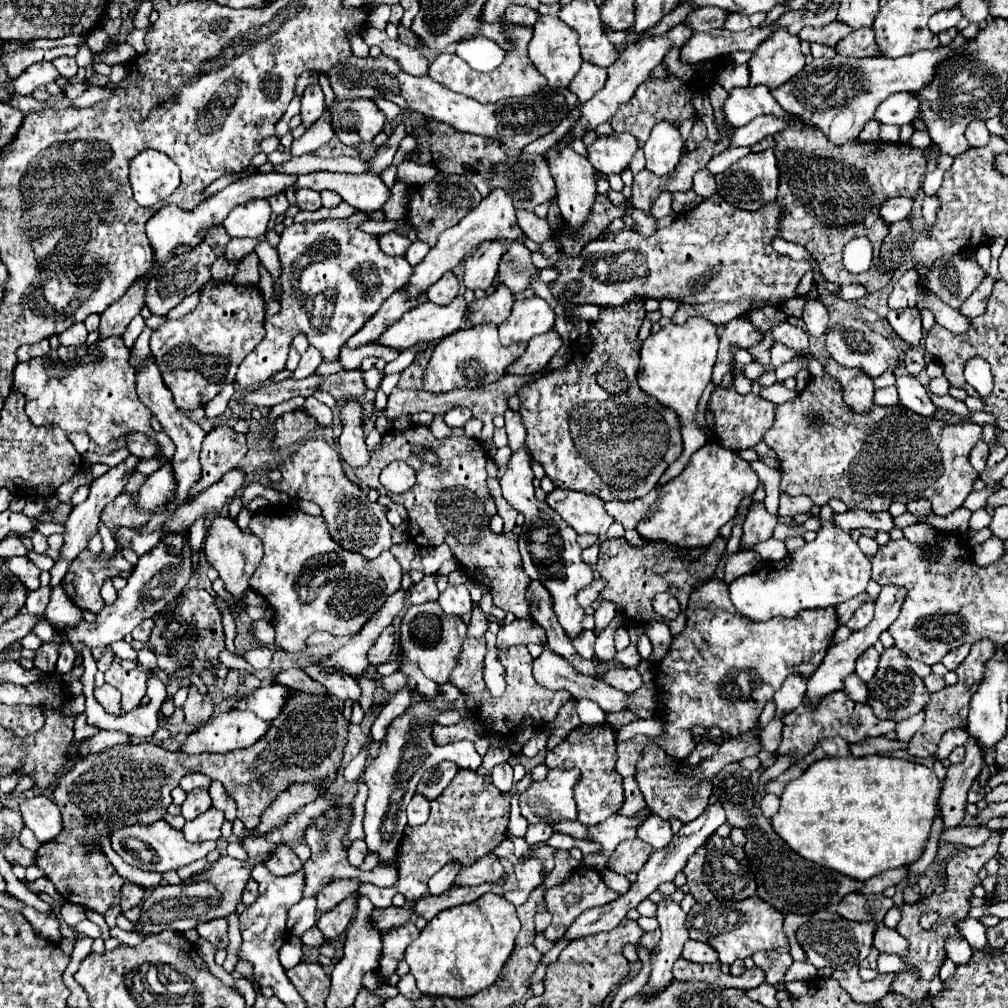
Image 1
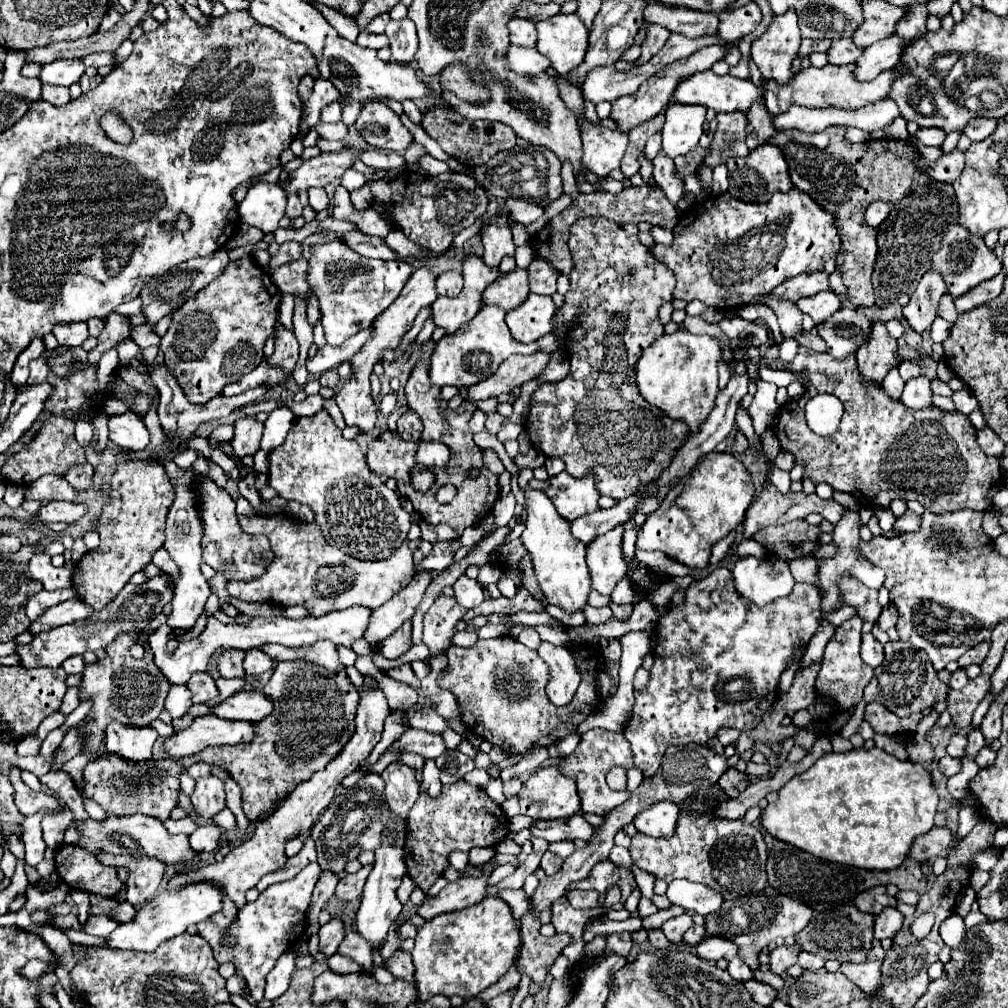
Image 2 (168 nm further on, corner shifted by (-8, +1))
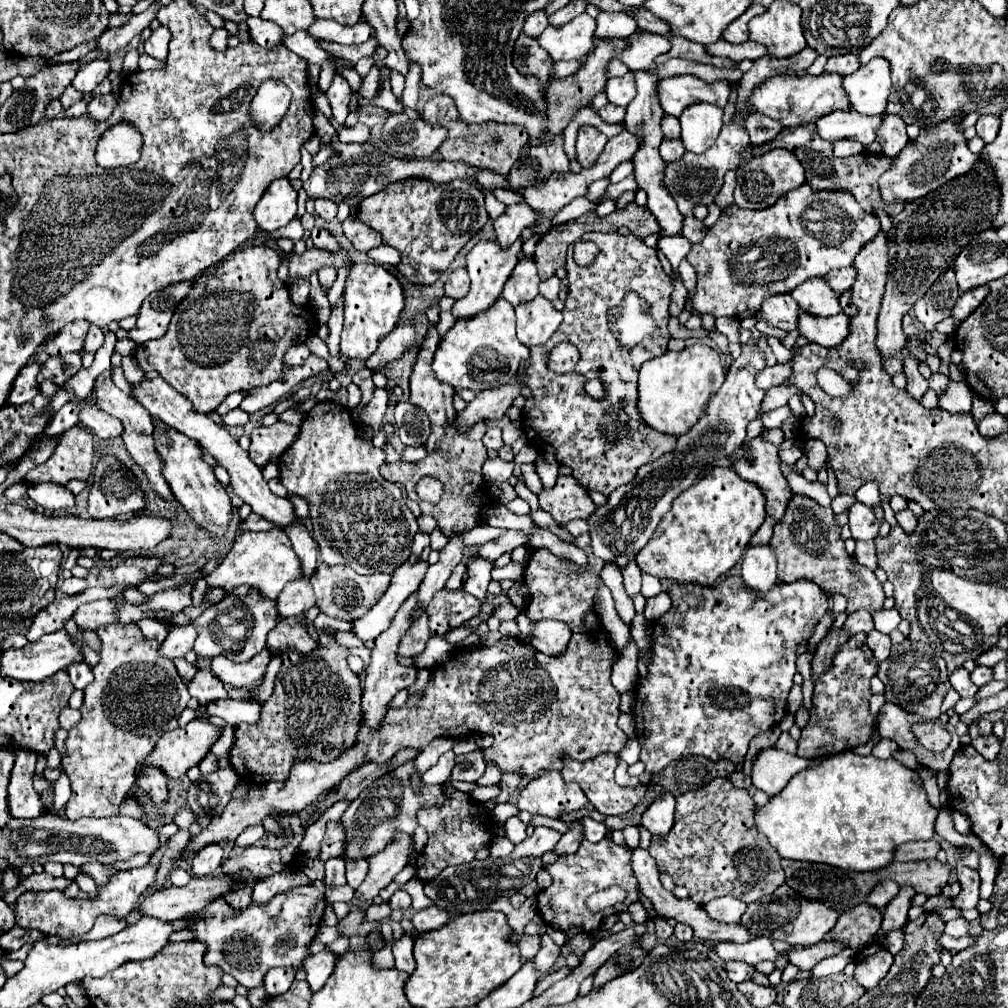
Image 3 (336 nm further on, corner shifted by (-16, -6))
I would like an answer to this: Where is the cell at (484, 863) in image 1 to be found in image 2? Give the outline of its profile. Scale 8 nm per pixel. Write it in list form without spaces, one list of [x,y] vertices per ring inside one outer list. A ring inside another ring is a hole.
[[[488,866],[484,870],[484,876],[480,878],[460,878],[458,882],[446,884],[446,888],[442,888],[438,896],[426,898],[418,906],[418,914],[424,920],[430,920],[438,914],[454,912],[454,910],[462,910],[472,904],[478,904],[480,900],[486,898],[486,880],[490,878],[490,874],[492,874],[492,868]]]

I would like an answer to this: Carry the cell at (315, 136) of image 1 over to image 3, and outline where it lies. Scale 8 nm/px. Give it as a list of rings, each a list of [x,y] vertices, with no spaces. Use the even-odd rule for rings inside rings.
[[[306,29],[296,31],[296,33],[292,33],[292,35],[284,35],[282,41],[284,41],[284,45],[286,45],[290,51],[294,51],[294,53],[300,55],[300,57],[304,57],[308,63],[316,63],[316,65],[320,65],[320,67],[322,67],[324,63],[330,63],[330,65],[334,67],[334,73],[336,73],[336,75],[342,75],[342,73],[340,73],[342,67],[344,67],[344,69],[352,69],[350,61],[340,59],[340,57],[334,57],[330,51],[326,51],[326,49],[320,45],[320,39],[312,37]]]

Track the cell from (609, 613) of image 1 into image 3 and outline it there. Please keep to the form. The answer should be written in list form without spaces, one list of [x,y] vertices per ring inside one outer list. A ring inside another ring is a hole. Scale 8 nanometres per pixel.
[[[632,561],[634,565],[628,565],[628,569],[624,569],[624,587],[628,597],[634,597],[640,593],[640,569],[636,565],[636,561]]]

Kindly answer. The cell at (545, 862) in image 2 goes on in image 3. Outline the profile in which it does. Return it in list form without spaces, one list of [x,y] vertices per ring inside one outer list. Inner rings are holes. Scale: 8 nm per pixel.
[[[610,837],[602,839],[600,843],[588,843],[584,839],[574,855],[558,857],[552,865],[548,865],[546,871],[552,877],[552,885],[538,893],[538,913],[540,913],[540,917],[548,925],[558,927],[564,933],[568,933],[570,929],[578,929],[582,933],[598,931],[602,919],[608,917],[608,911],[588,913],[588,907],[586,907],[588,893],[598,891],[598,889],[606,889],[606,887],[612,887],[612,885],[620,885],[620,887],[624,887],[628,891],[628,903],[624,903],[620,907],[622,911],[630,903],[640,901],[640,887],[638,887],[638,881],[636,881],[636,877],[632,873],[630,857],[632,857],[632,851],[616,845]]]

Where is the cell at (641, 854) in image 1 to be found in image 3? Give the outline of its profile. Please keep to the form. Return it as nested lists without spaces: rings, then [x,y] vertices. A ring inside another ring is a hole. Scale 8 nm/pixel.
[[[716,779],[698,791],[688,791],[676,797],[676,823],[664,837],[652,837],[650,855],[656,859],[658,871],[674,879],[690,891],[690,899],[704,905],[716,897],[732,895],[744,903],[754,903],[764,895],[772,895],[776,887],[784,883],[784,871],[780,867],[780,855],[768,839],[756,829],[756,805],[746,789],[736,789],[728,779]]]

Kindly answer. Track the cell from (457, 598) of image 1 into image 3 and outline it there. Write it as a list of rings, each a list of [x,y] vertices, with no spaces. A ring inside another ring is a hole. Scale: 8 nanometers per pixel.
[[[476,555],[468,557],[468,579],[464,583],[464,591],[474,595],[480,603],[486,601],[486,595],[488,595],[488,583],[490,583],[490,571],[492,571],[492,563],[486,561],[486,559],[480,559]]]

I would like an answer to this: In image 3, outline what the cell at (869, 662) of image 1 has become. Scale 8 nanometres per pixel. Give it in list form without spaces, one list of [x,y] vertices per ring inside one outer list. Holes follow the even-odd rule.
[[[872,629],[872,631],[868,633],[868,647],[872,649],[876,663],[882,663],[882,661],[886,661],[886,659],[890,657],[890,647],[892,647],[892,643],[890,643],[890,637],[888,637],[888,635]]]

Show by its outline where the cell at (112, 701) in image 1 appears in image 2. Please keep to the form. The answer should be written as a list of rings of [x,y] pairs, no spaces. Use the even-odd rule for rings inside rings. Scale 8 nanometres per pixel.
[[[118,722],[108,726],[106,748],[110,754],[118,754],[126,762],[146,762],[152,760],[152,746],[158,740],[154,728],[132,728]]]

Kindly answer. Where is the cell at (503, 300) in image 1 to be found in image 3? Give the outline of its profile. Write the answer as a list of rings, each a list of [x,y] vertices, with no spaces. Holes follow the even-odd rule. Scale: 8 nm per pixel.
[[[532,257],[520,261],[516,265],[516,273],[512,273],[512,277],[508,279],[508,285],[504,285],[504,293],[502,297],[506,301],[510,301],[514,307],[526,301],[532,301],[538,295],[538,273],[536,273],[536,263],[532,261]]]

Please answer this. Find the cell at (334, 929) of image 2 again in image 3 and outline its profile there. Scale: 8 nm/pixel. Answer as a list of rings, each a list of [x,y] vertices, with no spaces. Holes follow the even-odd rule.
[[[324,949],[324,951],[316,953],[316,955],[310,955],[310,957],[304,961],[304,971],[306,971],[306,975],[308,975],[306,981],[310,983],[312,991],[318,991],[318,989],[324,987],[326,979],[332,975],[332,971],[334,971],[334,967],[336,967],[336,959],[338,959],[336,953]]]

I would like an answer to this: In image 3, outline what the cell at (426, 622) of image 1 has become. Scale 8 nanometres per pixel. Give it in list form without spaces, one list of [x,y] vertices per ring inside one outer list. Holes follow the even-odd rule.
[[[442,589],[436,593],[432,603],[426,609],[430,619],[430,631],[434,637],[444,637],[458,625],[466,623],[474,615],[480,613],[480,603],[468,593],[460,591],[446,591]]]

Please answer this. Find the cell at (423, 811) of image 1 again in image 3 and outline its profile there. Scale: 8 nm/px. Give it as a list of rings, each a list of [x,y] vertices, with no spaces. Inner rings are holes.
[[[448,751],[448,753],[444,753],[444,755],[438,759],[436,767],[428,769],[428,771],[422,775],[422,781],[424,781],[426,785],[444,785],[444,783],[448,781],[448,777],[450,777],[452,765],[454,765],[454,751]]]

